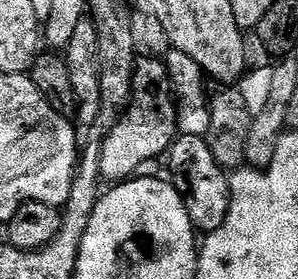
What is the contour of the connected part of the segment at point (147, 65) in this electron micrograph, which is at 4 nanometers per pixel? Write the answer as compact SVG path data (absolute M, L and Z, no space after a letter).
M138 58L133 67L133 92L129 106L120 112L113 127L102 138L99 169L106 184L124 183L136 176L144 163L166 154L173 146L177 130L177 105L173 98L173 86L169 84L169 71L160 58Z

